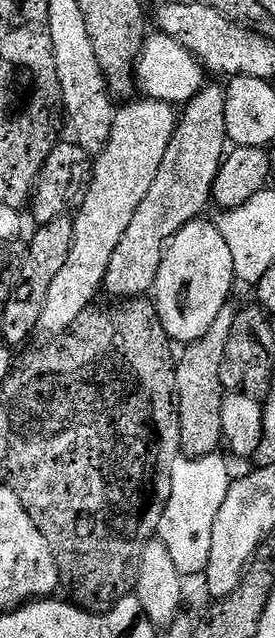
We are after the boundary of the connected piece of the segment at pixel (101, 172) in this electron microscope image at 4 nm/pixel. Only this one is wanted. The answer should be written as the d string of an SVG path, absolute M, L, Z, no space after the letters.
M126 101L122 105L125 107L114 113L111 136L93 162L89 184L73 218L75 240L71 244L71 256L67 256L67 264L63 264L63 269L47 291L47 298L43 300L38 327L45 336L56 336L69 330L81 313L94 305L93 297L102 293L107 264L111 264L111 256L115 256L115 248L119 248L119 240L123 240L123 232L127 232L139 204L143 204L159 173L159 164L163 164L167 144L171 144L178 111L167 102L137 101Z

